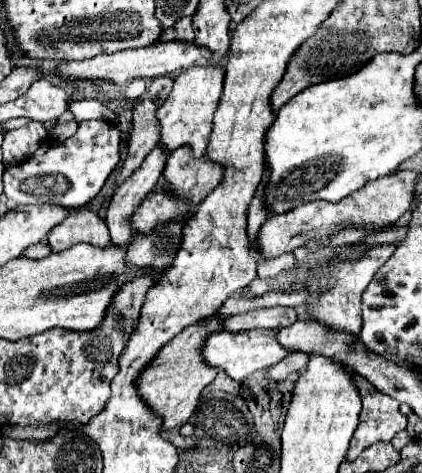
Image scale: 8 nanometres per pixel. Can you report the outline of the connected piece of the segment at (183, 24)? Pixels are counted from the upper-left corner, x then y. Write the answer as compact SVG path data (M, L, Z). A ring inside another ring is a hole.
M180 19L180 23L176 23L176 25L170 27L166 33L160 35L160 41L194 42L195 34L192 26L192 19Z

